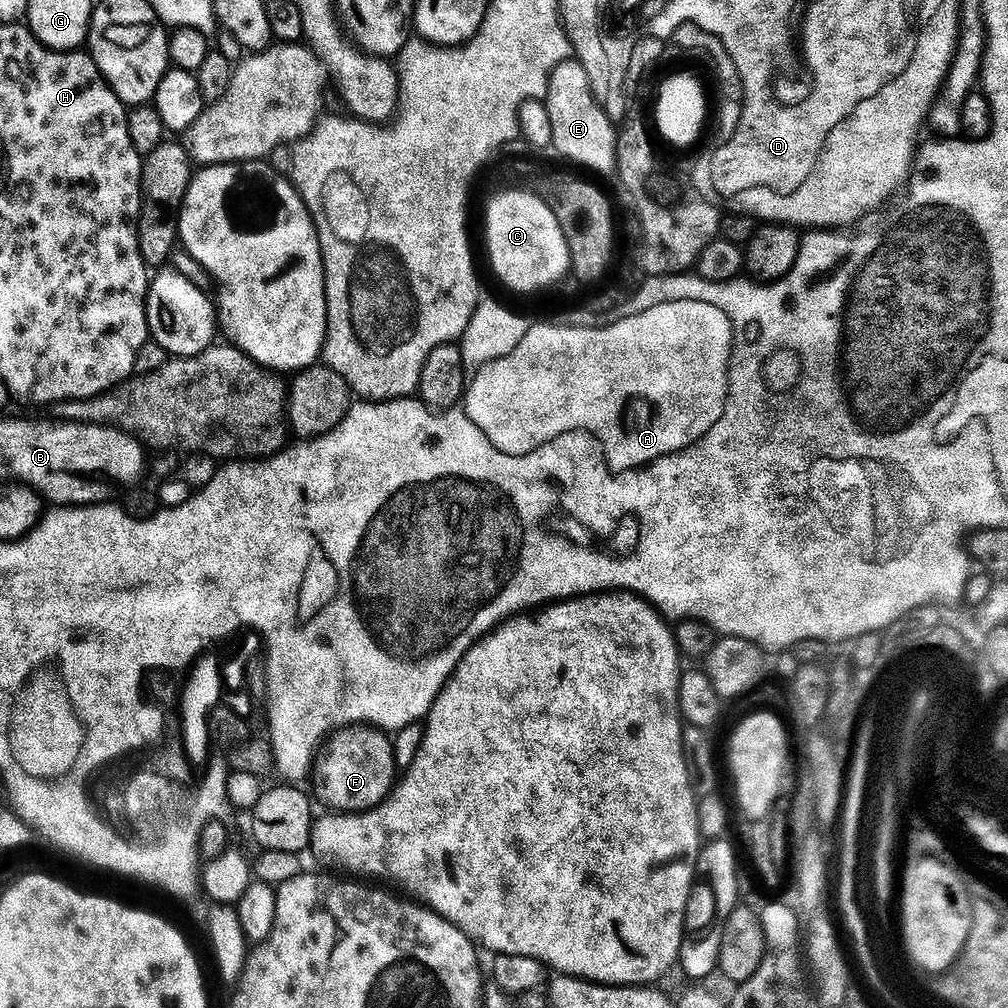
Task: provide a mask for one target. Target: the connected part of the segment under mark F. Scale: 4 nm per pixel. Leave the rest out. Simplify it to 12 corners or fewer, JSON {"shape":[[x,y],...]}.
{"shape":[[329,739],[315,765],[340,814],[371,812],[392,792],[391,739]]}

